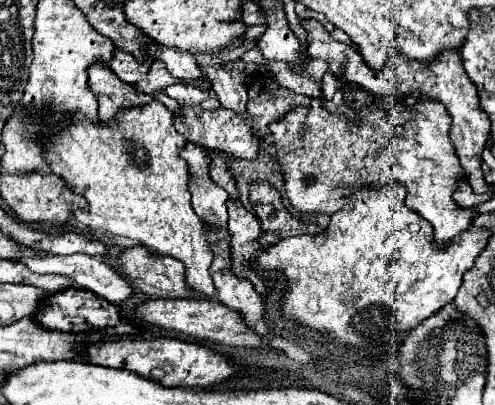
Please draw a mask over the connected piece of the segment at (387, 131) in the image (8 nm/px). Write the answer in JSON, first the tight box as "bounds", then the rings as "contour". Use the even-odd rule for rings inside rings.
{"bounds":[262,98,472,244],"contour":[[[312,98],[308,108],[306,108],[306,106],[296,106],[296,108],[288,110],[286,116],[282,116],[280,120],[276,120],[276,122],[270,124],[270,134],[262,136],[262,146],[264,146],[264,150],[266,150],[276,162],[280,162],[280,166],[282,166],[282,174],[284,174],[284,178],[286,178],[286,194],[288,194],[290,204],[292,204],[296,210],[300,210],[300,212],[316,212],[316,214],[328,214],[328,216],[332,216],[334,212],[338,212],[338,210],[344,208],[346,200],[350,198],[350,192],[352,192],[354,188],[358,188],[358,186],[376,186],[376,188],[378,188],[378,186],[390,184],[390,182],[404,182],[404,186],[408,188],[406,206],[408,206],[408,208],[414,208],[414,212],[418,212],[422,218],[426,218],[426,220],[434,226],[434,238],[436,238],[436,242],[448,244],[456,234],[468,230],[468,226],[470,226],[470,222],[472,222],[472,210],[460,208],[460,206],[456,206],[454,200],[452,200],[452,192],[456,190],[456,182],[458,182],[460,178],[464,178],[464,168],[460,166],[458,156],[456,156],[454,146],[452,146],[450,136],[448,136],[448,130],[450,130],[450,114],[444,110],[444,106],[440,106],[440,102],[420,100],[420,102],[414,102],[414,104],[402,104],[402,108],[396,110],[396,100],[390,100],[390,102],[386,102],[384,110],[382,110],[380,106],[364,106],[364,108],[352,108],[352,110],[354,110],[354,116],[356,116],[358,124],[348,122],[348,118],[342,116],[342,114],[336,114],[336,112],[326,110],[326,108],[322,106],[322,98]]]}

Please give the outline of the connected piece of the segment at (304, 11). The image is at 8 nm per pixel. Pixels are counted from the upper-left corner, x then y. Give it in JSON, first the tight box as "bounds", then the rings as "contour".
{"bounds":[296,4,335,32],"contour":[[[296,4],[296,14],[298,14],[298,18],[300,18],[300,20],[317,20],[326,28],[326,30],[328,30],[328,32],[331,32],[335,28],[335,26],[327,20],[324,14],[313,10],[308,10],[308,8],[304,8],[302,4]]]}

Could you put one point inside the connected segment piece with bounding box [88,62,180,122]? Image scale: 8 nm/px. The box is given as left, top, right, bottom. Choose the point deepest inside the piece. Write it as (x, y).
(112, 94)

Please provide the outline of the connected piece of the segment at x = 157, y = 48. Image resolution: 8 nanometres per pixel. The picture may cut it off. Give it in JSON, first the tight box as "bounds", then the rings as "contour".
{"bounds":[148,44,200,80],"contour":[[[148,44],[148,52],[154,56],[154,58],[160,58],[168,72],[176,78],[182,78],[182,80],[196,80],[200,78],[200,68],[196,66],[194,62],[194,56],[190,52],[184,52],[184,50],[178,50],[178,48],[168,48],[168,46],[162,46],[162,44]]]}

